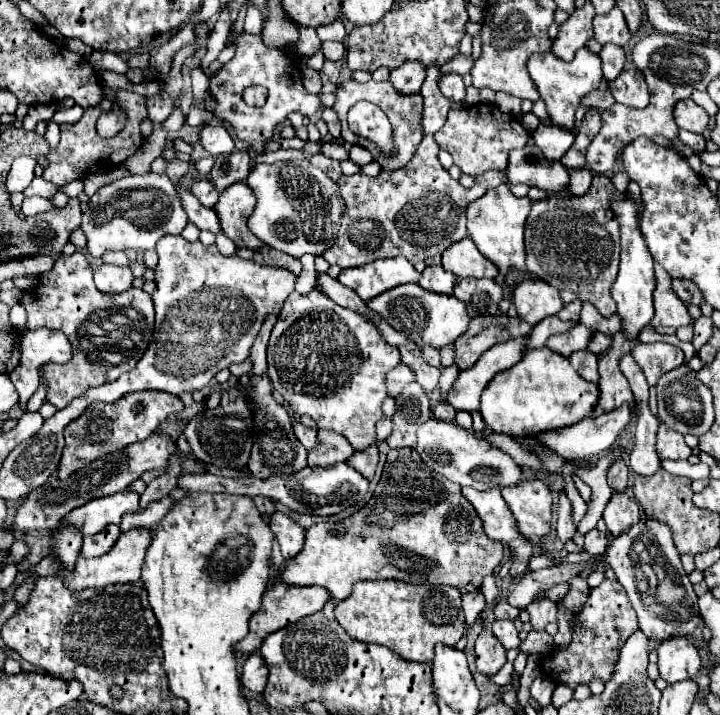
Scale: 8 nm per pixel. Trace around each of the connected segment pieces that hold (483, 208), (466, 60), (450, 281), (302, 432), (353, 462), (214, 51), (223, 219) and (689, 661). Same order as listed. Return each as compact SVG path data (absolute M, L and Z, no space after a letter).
M501 184L493 190L487 190L485 196L481 196L479 200L471 202L467 206L467 230L471 240L475 242L475 246L479 248L481 254L485 254L497 268L499 268L499 276L495 278L495 282L499 282L503 286L503 278L505 272L515 266L519 270L525 270L525 244L523 244L523 228L525 228L525 220L529 216L531 210L531 200L525 198L517 198L507 184Z
M457 54L451 62L447 62L447 64L443 64L443 66L441 66L441 74L447 74L447 72L467 74L471 68L473 68L473 58L471 58L471 56Z
M427 266L423 270L423 276L419 280L419 286L423 286L429 292L439 292L439 294L453 294L457 278L443 270L443 266Z
M295 424L293 426L293 432L295 436L299 438L299 442L305 446L305 450L313 450L317 444L319 444L319 438L317 438L317 430L311 430L311 428L305 428L303 424Z
M375 444L369 446L369 448L365 448L365 450L361 450L361 452L355 452L355 454L347 460L347 464L353 466L357 472L361 472L367 480L373 478L375 468L377 468L377 462L379 462L379 450L377 450Z
M221 10L211 34L209 34L209 42L207 42L207 54L205 58L201 60L201 68L203 72L209 70L211 62L217 58L217 54L225 48L225 40L227 40L227 32L229 32L229 26L231 26L231 18L229 18L229 12L227 10Z
M237 182L229 186L229 190L219 194L215 204L215 212L219 216L223 234L231 238L239 248L249 248L253 252L261 250L265 244L257 240L257 236L247 228L247 220L251 216L253 206L257 204L253 190L245 182Z
M669 638L661 642L659 652L659 672L667 684L681 680L693 680L699 674L701 660L697 648L687 638Z

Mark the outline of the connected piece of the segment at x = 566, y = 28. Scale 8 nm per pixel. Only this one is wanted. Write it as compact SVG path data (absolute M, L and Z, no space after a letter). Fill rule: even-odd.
M587 2L583 8L575 10L565 24L559 26L559 34L553 42L553 54L565 62L569 62L579 48L587 44L587 40L593 36L591 20L595 16L593 4Z

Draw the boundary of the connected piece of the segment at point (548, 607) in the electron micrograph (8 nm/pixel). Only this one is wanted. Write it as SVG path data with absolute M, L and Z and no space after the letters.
M535 598L529 606L527 612L531 614L531 626L533 630L543 630L549 622L555 622L555 602L551 602L549 598Z

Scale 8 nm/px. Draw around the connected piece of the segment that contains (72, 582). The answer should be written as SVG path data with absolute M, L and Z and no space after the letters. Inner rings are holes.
M133 528L129 532L123 532L119 536L119 540L115 542L113 550L107 552L105 556L99 558L77 558L77 564L71 572L65 572L65 586L73 592L77 590L85 590L85 588L103 588L109 584L123 584L123 582L139 582L141 580L141 562L145 556L145 550L149 548L149 538L153 538L153 534L149 534L149 528Z

